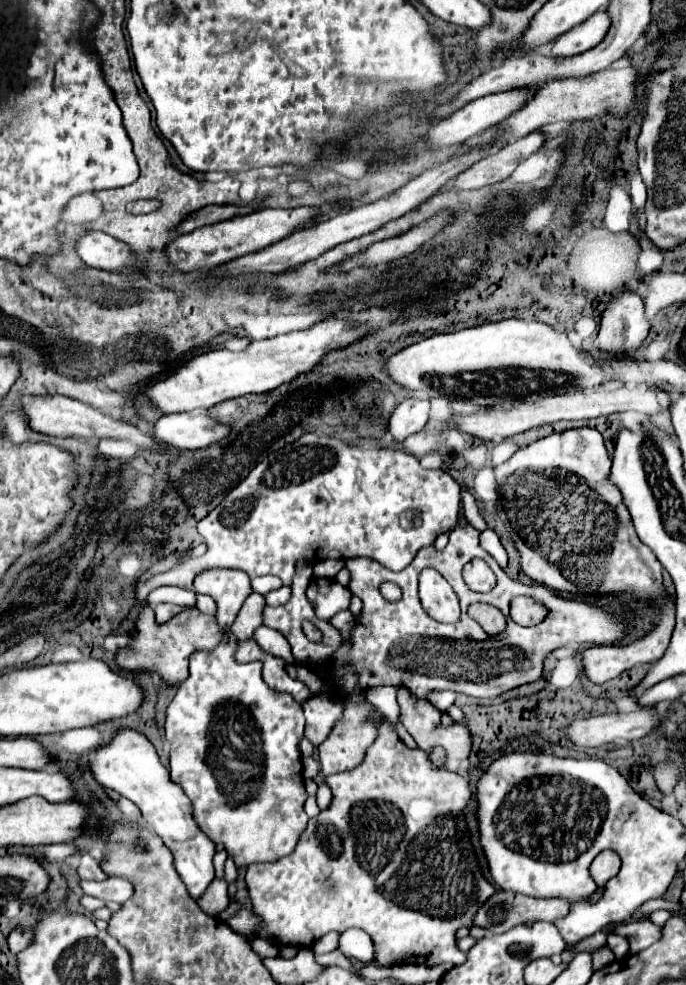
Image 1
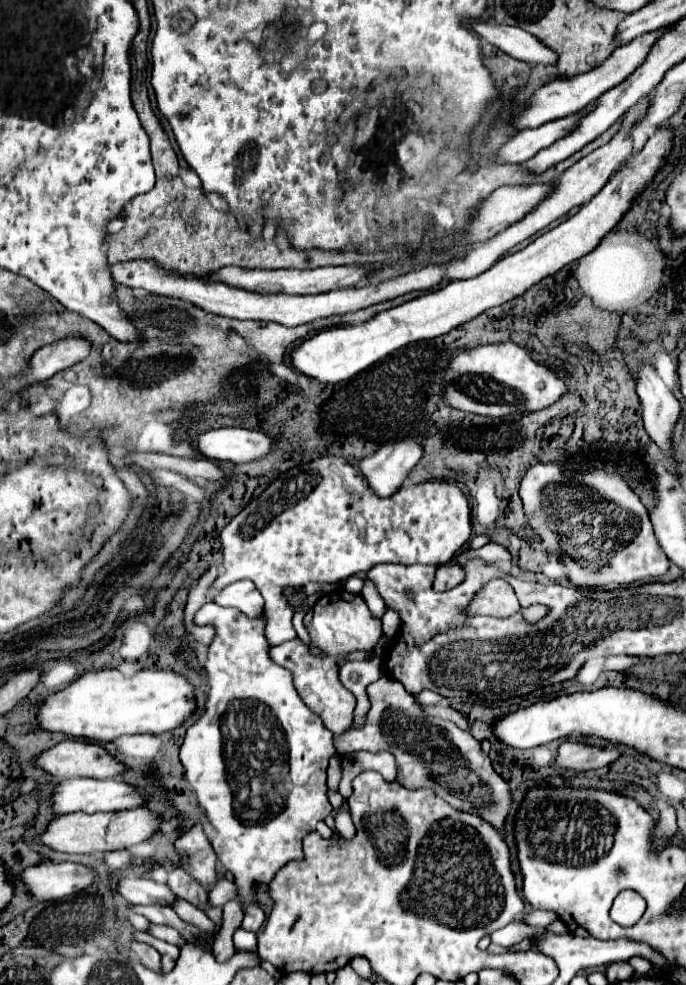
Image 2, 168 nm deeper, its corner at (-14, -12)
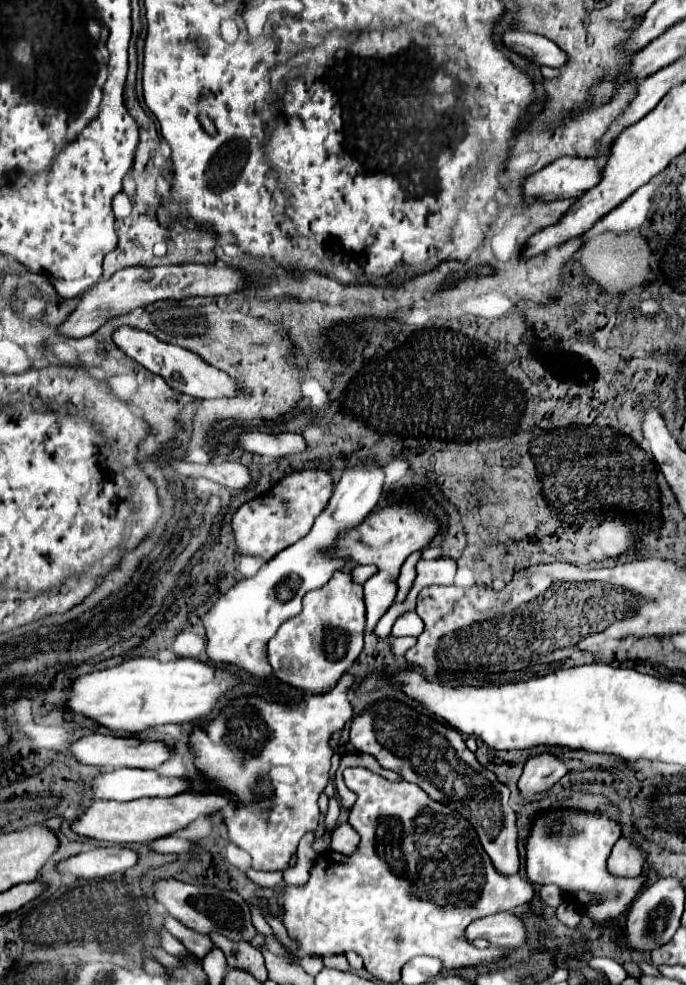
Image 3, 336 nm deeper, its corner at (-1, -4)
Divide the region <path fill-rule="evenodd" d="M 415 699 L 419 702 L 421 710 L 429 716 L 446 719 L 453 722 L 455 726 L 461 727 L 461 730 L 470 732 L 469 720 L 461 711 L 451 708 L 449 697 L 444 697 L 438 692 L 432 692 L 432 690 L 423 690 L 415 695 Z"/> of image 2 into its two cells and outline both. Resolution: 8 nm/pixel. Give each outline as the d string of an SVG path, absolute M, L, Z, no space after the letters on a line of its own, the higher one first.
M423 690L423 692L419 692L418 695L415 695L415 699L418 702L423 703L423 705L428 706L446 705L451 707L451 701L449 701L449 697L444 697L438 694L438 692L432 692L432 690Z
M419 702L422 711L425 711L429 716L433 716L435 718L446 719L449 722L453 722L455 726L461 727L461 730L465 732L470 732L470 722L467 720L465 714L461 711L455 710L446 705L440 706L428 706L423 705L423 703Z

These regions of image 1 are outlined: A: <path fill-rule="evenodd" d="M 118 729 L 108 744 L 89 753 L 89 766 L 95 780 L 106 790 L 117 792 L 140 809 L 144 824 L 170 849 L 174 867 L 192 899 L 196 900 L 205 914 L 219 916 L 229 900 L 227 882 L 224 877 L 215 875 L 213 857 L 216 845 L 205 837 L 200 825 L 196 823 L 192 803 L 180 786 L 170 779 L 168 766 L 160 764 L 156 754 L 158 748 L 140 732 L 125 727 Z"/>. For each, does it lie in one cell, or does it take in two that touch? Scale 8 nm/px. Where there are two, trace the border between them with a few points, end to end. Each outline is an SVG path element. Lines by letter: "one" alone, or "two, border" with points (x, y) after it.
A: two, border (216, 876), (205, 888), (195, 899)

